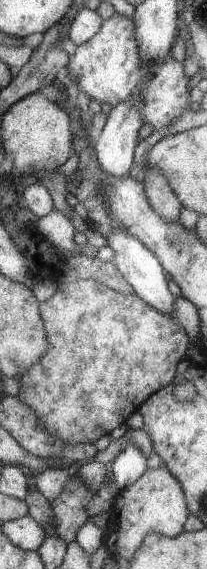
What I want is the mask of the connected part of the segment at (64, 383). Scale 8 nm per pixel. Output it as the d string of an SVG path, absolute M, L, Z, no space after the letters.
M76 280L73 282L60 283L58 289L52 297L45 303L41 303L43 310L43 319L47 325L47 339L49 342L49 351L44 358L41 358L24 376L16 378L21 385L18 397L24 404L27 404L34 411L41 425L56 438L63 440L67 444L94 444L98 437L110 433L126 423L126 421L139 410L140 405L148 400L154 393L159 392L166 385L175 380L175 374L179 368L180 362L185 357L185 352L189 347L189 338L184 329L177 323L174 317L160 313L154 307L144 302L137 294L120 294L110 286L94 280Z

